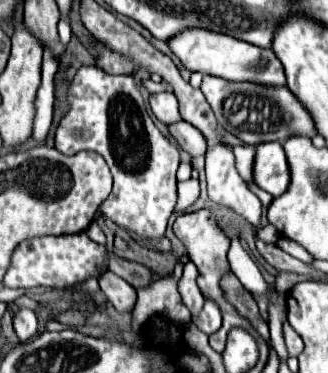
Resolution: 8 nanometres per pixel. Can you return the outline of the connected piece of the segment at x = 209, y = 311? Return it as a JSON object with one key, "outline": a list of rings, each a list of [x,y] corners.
{"outline":[[[205,300],[205,306],[201,310],[201,316],[197,316],[197,320],[193,320],[193,324],[203,330],[207,336],[211,336],[213,332],[217,332],[221,328],[221,312],[217,308],[217,304]]]}

